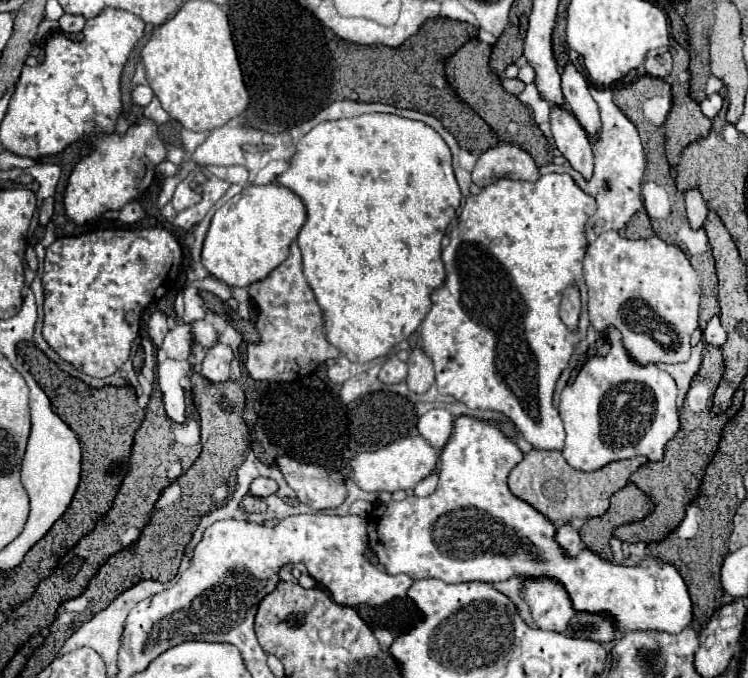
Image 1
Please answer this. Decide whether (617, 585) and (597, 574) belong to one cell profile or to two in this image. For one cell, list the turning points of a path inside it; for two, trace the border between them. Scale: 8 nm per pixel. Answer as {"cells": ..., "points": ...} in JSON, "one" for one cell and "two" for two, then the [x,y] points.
{"cells":"one","points":[[607,577]]}

